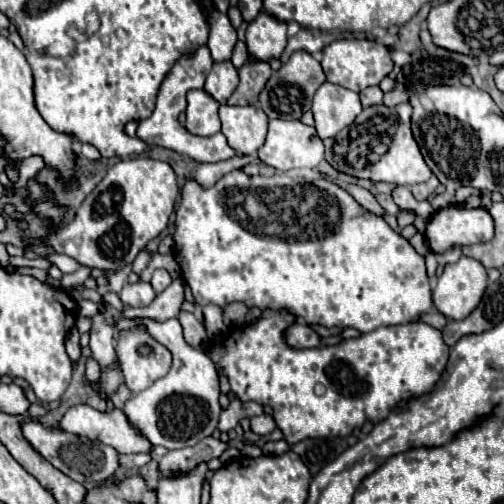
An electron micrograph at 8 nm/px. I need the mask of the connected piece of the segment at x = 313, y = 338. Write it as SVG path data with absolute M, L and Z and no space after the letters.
M292 323L284 331L284 341L288 347L306 349L306 347L320 347L320 337L304 323Z

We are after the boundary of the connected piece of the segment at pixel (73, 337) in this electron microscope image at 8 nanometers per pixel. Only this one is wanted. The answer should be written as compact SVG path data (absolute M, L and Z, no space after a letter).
M72 329L66 337L66 353L70 359L78 361L80 359L80 345L78 345L78 339L80 339L80 333L76 329Z

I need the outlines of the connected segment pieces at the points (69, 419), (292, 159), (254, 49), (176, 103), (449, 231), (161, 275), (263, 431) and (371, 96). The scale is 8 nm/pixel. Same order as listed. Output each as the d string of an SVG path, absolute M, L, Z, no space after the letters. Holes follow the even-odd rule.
M74 405L64 413L56 427L78 437L88 437L112 445L118 453L124 455L148 453L152 447L148 439L140 439L140 435L128 427L128 419L124 419L122 409L102 413L90 405Z
M272 119L266 143L260 147L258 157L280 171L312 169L324 159L324 145L312 125Z
M260 11L260 15L248 23L246 45L248 45L248 53L254 59L260 61L280 59L286 47L286 23L278 21L266 11Z
M200 47L192 57L182 57L172 71L166 75L164 83L160 85L160 93L158 93L158 101L156 101L156 109L154 113L138 123L136 135L148 143L148 145L158 145L164 149L172 149L180 155L188 155L198 163L216 163L216 161L224 161L224 159L232 159L238 153L228 145L226 137L222 132L218 132L209 137L196 137L192 133L188 133L184 129L184 125L178 121L178 115L186 110L187 100L186 93L188 89L202 89L208 71L212 69L212 57L210 57L210 49L208 47ZM194 65L194 67L192 67Z
M458 205L436 211L426 225L426 241L432 251L442 253L450 247L484 243L494 235L494 221L482 207L466 209Z
M156 269L154 273L152 273L152 287L154 287L154 291L156 293L162 293L170 283L172 283L172 279L170 279L170 275L168 275L168 271L164 271L164 269Z
M266 413L258 415L258 417L252 417L250 425L252 425L252 431L258 433L258 435L268 435L268 433L272 433L276 429L274 419L270 415L266 415Z
M366 87L366 89L360 93L360 99L362 99L362 105L364 105L364 107L382 103L382 97L384 97L384 93L382 93L380 87Z

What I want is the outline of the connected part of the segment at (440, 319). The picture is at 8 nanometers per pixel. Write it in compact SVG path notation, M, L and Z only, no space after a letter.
M434 309L434 311L430 311L428 315L422 315L420 319L422 319L424 323L428 323L428 325L436 327L436 329L442 329L442 327L446 325L446 321L448 321L448 319L446 319L442 313L438 313L436 309Z

